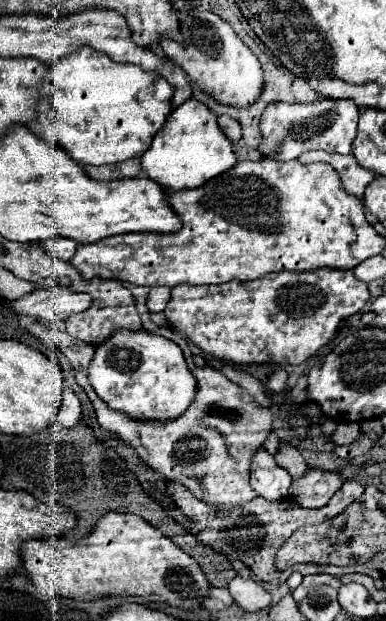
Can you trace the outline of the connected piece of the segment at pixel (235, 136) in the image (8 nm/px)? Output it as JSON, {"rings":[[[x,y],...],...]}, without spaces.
{"rings":[[[219,116],[219,126],[233,144],[241,140],[241,124],[237,120],[233,120],[229,116]]]}

